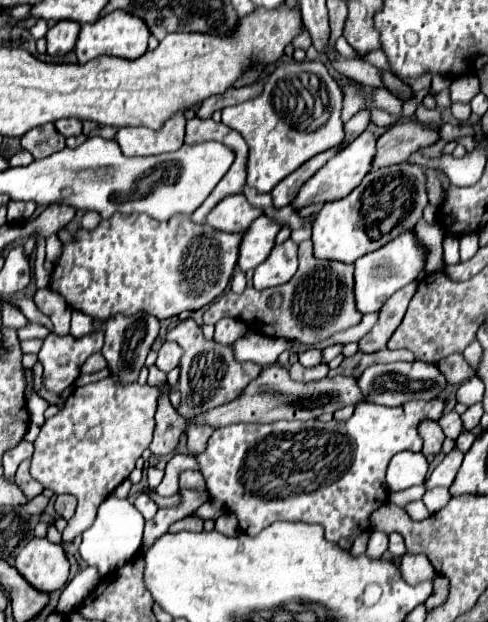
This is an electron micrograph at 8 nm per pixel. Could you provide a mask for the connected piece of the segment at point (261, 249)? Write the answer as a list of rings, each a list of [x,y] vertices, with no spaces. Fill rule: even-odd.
[[[268,216],[256,218],[242,234],[240,248],[238,248],[238,268],[246,272],[256,268],[260,262],[264,262],[274,246],[274,238],[278,230],[280,226]]]

